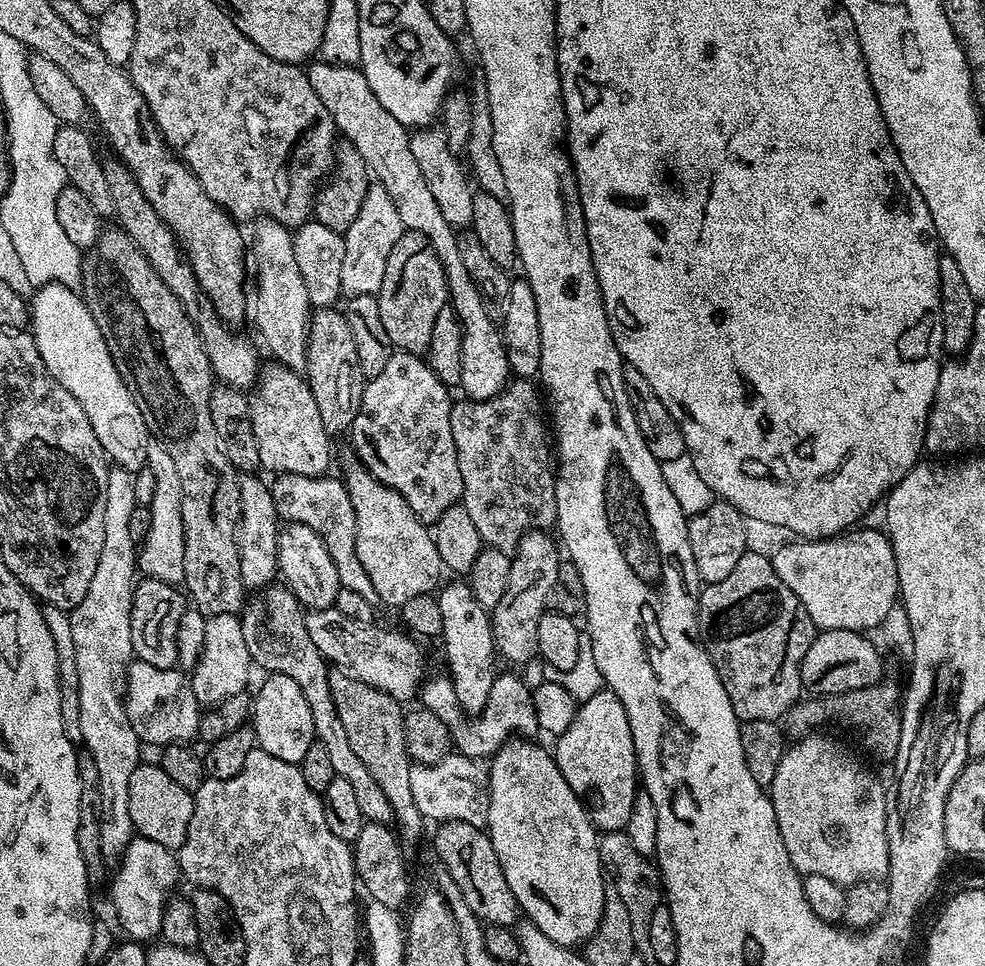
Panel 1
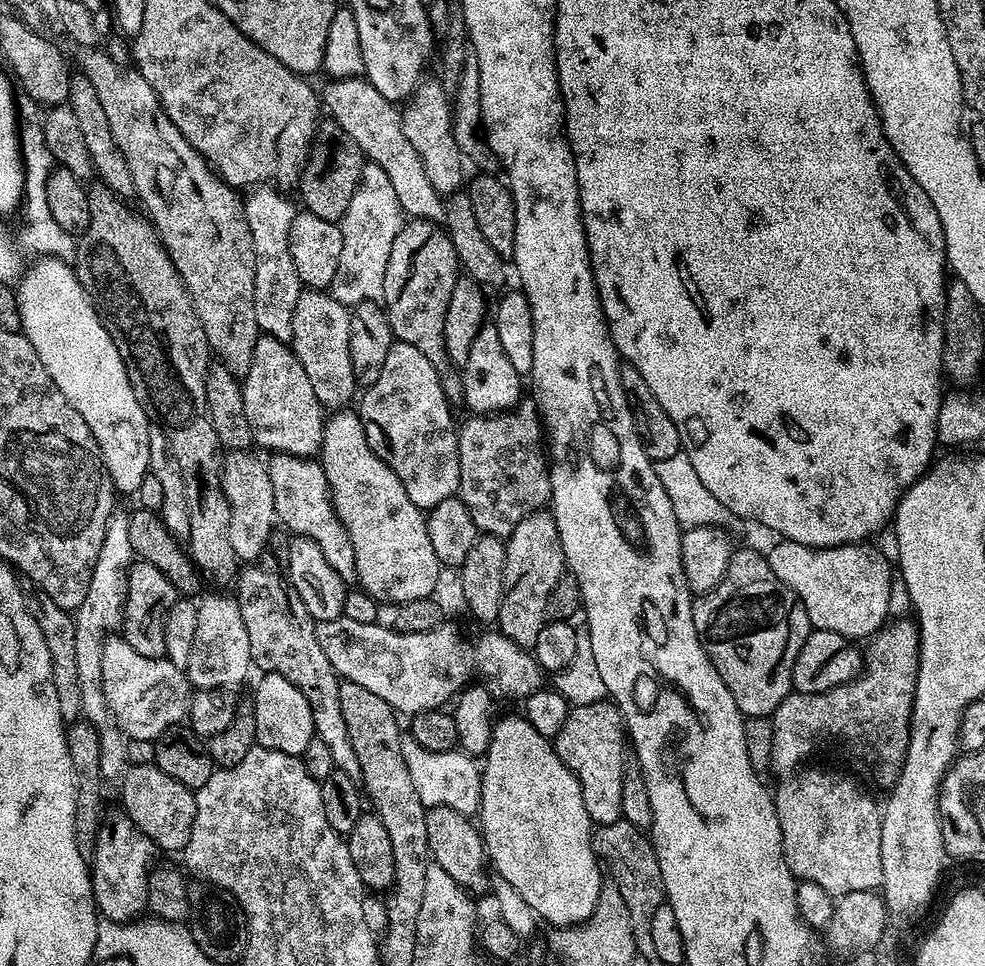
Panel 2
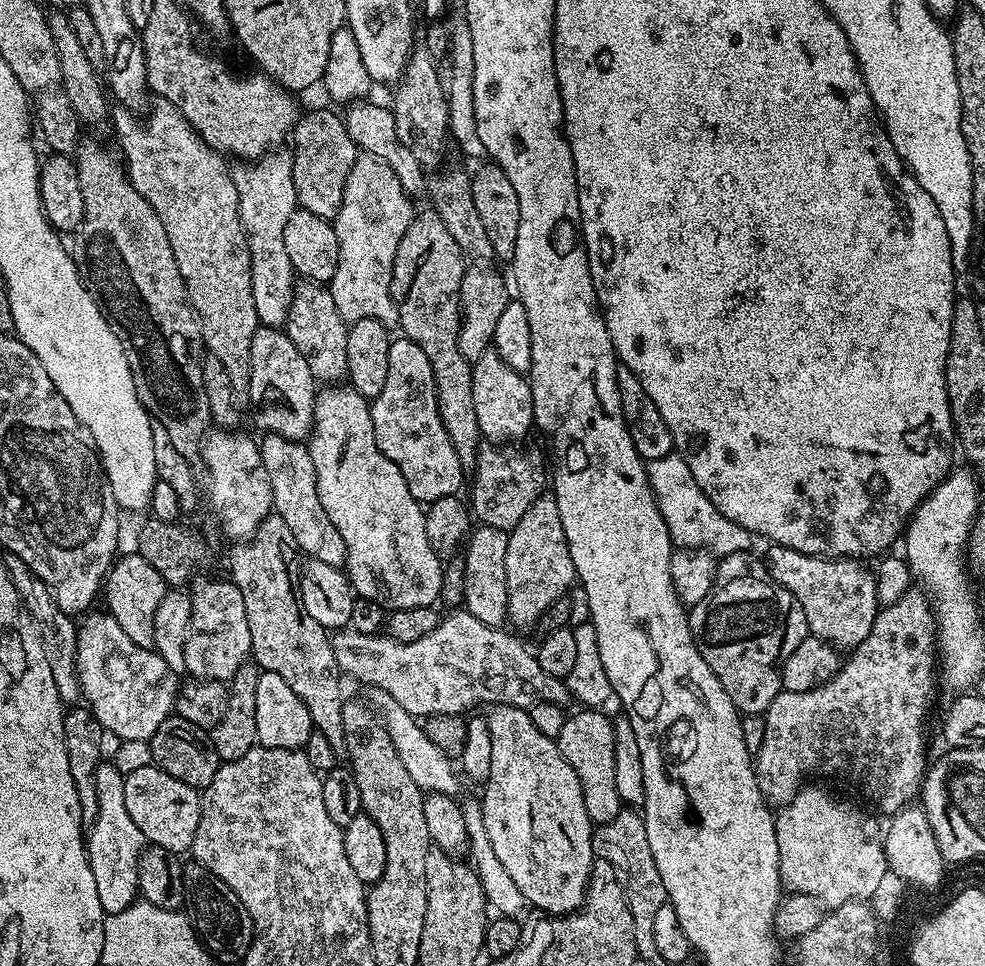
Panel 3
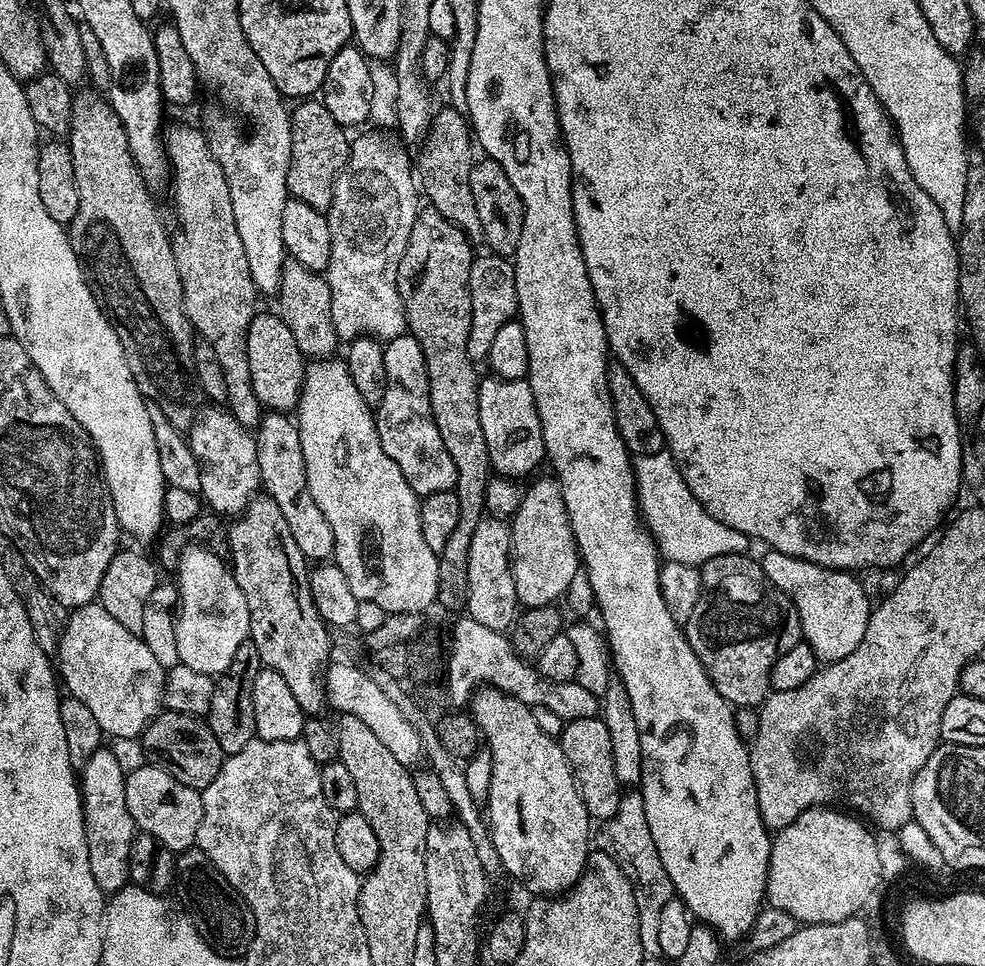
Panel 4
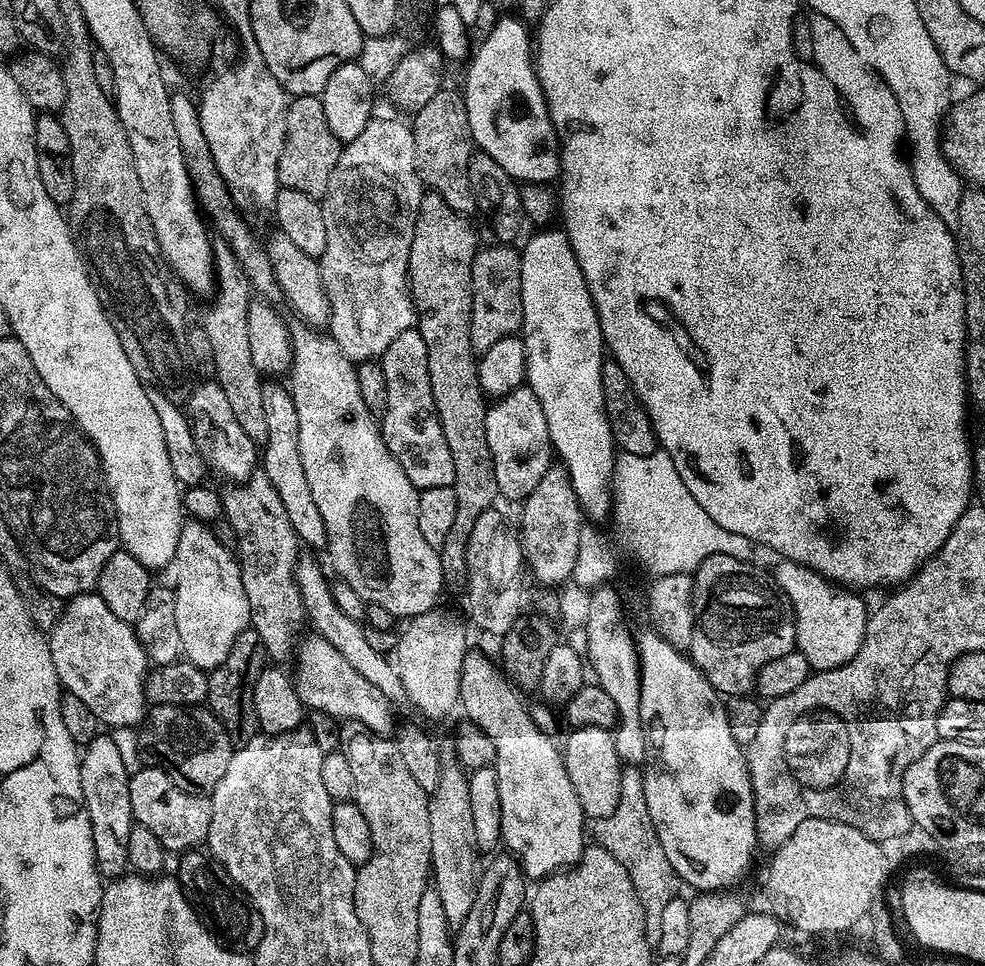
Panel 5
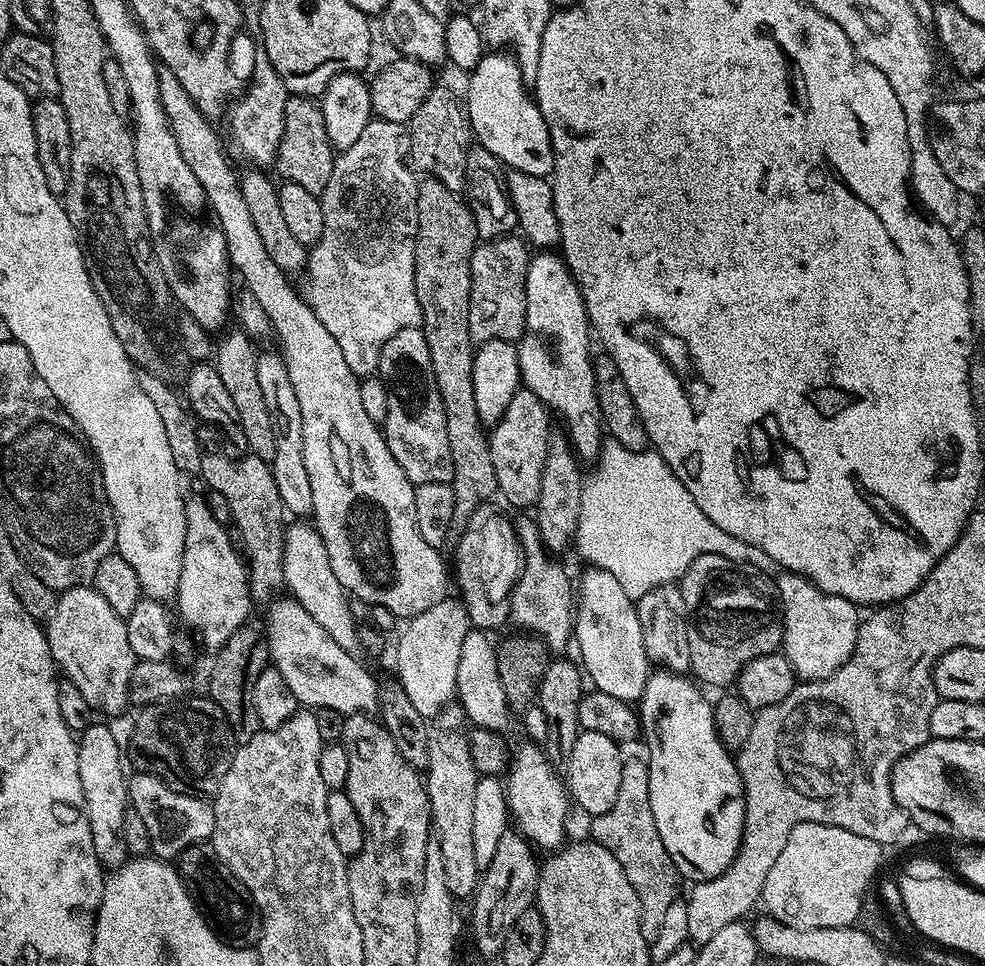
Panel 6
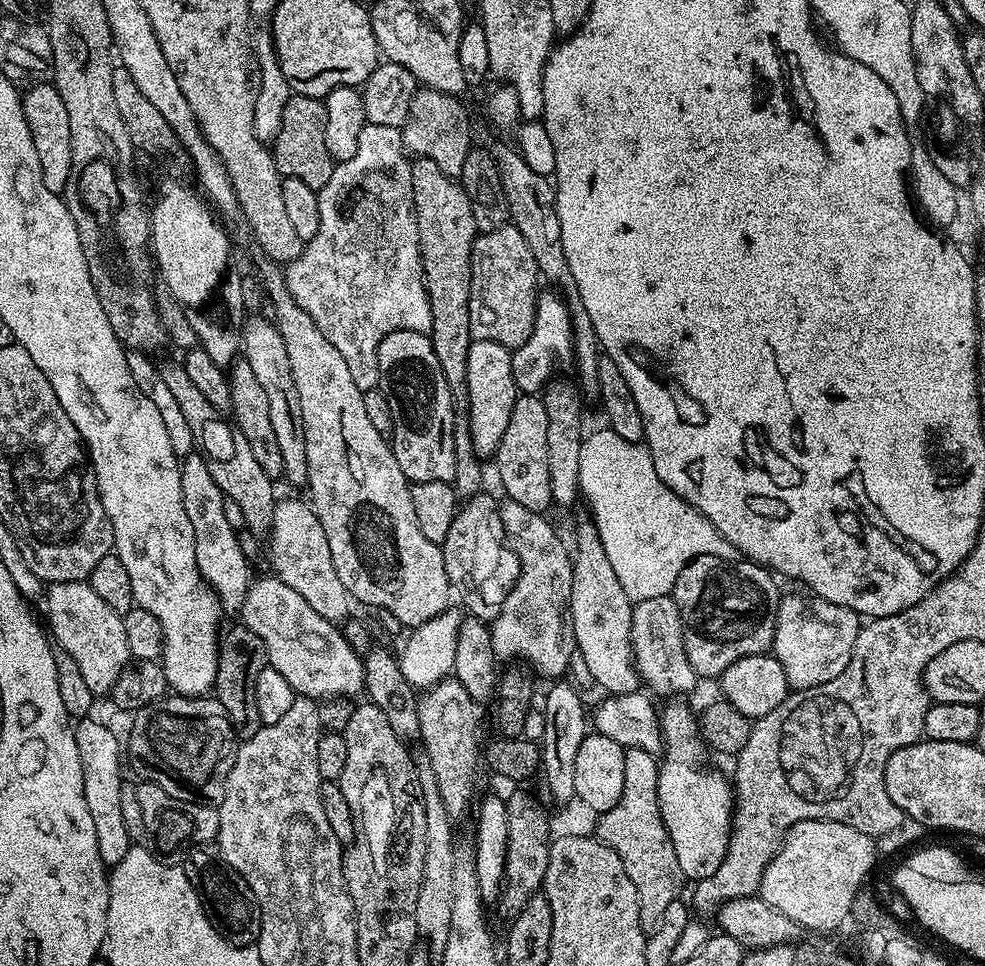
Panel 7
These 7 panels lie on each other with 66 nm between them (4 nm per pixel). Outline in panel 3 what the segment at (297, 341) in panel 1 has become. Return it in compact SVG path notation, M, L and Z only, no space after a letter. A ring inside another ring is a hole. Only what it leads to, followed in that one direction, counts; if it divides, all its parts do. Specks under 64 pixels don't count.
M273 150L259 160L237 163L232 168L232 177L234 186L238 186L238 214L250 246L250 286L254 290L254 310L261 325L280 328L288 319L294 287L294 273L290 258L286 255L286 242L282 242L286 221L298 207L292 177L292 153Z

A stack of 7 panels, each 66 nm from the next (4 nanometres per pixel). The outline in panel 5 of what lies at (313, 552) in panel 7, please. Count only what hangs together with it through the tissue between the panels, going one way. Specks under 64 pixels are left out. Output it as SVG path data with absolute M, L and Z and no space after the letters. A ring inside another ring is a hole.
M307 556L301 557L297 561L296 584L302 594L305 617L309 625L314 626L313 631L317 635L326 638L336 651L342 654L342 658L349 662L358 674L361 674L362 678L366 678L368 682L373 683L378 690L382 691L390 704L397 709L409 709L411 707L410 700L404 686L402 686L395 665L385 656L385 653L373 649L371 645L367 645L365 627L361 624L361 621L354 620L342 613L339 605L333 600L331 583L326 582L319 566Z

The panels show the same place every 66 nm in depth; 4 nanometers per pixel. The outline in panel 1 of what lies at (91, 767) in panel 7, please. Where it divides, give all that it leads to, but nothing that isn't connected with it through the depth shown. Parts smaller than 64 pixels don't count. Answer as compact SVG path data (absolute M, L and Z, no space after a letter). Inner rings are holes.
M136 834L120 855L115 868L116 873L113 876L111 873L107 888L121 930L128 935L125 937L136 942L155 941L160 936L164 907L172 894L168 892L174 891L176 883L182 880L177 853L166 846L158 846L158 842L150 842L150 838Z

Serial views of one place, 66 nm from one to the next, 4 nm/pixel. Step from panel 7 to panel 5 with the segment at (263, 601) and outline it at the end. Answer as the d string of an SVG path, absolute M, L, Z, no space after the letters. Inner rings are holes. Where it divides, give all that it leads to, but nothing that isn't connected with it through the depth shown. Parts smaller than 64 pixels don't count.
M317 634L308 635L299 641L294 653L294 683L298 698L303 702L305 709L325 712L341 722L362 722L362 726L374 730L374 734L391 737L394 732L394 708L385 694L366 678L362 678L326 638Z

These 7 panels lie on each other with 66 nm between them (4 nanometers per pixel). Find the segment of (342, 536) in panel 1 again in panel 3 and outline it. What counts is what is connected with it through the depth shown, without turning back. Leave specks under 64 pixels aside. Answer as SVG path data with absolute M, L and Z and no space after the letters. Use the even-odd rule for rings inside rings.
M271 434L263 438L265 440L259 441L262 466L266 466L266 474L270 477L275 515L280 516L286 526L290 526L294 542L305 557L343 569L346 562L346 542L342 542L342 534L338 534L334 522L330 522L326 510L322 510L322 502L318 502L316 471L307 443Z

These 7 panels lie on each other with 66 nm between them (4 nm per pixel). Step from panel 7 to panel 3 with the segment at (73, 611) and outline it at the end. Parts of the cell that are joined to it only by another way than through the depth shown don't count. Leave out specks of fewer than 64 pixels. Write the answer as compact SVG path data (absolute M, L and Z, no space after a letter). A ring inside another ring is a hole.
M92 610L79 621L76 629L76 669L80 679L80 691L87 707L98 718L105 733L117 736L117 741L142 739L151 741L154 730L166 722L168 716L173 715L176 706L176 690L178 687L178 673L170 670L166 662L162 662L160 655L152 648L143 648L134 642L114 622L107 611Z

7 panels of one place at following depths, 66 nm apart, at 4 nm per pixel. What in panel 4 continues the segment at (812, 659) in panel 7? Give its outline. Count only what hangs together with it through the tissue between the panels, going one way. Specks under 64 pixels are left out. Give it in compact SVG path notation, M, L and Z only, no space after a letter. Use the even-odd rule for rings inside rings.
M768 550L765 553L764 557L759 557L760 568L766 578L770 578L772 585L781 588L799 610L803 643L812 647L817 661L831 662L846 658L846 654L850 654L858 642L862 642L862 634L866 634L874 607L873 601L868 601L867 590L855 580L852 572L818 566L781 552Z

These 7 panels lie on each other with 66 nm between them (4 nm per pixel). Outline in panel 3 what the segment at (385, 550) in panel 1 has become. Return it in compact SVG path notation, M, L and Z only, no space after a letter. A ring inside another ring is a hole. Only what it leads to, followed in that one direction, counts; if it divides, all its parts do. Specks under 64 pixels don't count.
M350 386L321 387L316 393L312 432L306 443L310 458L314 461L318 502L322 502L322 510L326 510L338 534L342 534L342 542L346 542L344 568L352 592L359 598L378 602L386 610L433 607L440 600L442 590L442 560L430 542L426 542L425 509L421 501L410 494L410 486L406 486L402 470L398 470L398 466L394 466L394 462L378 450L369 397L358 394Z

